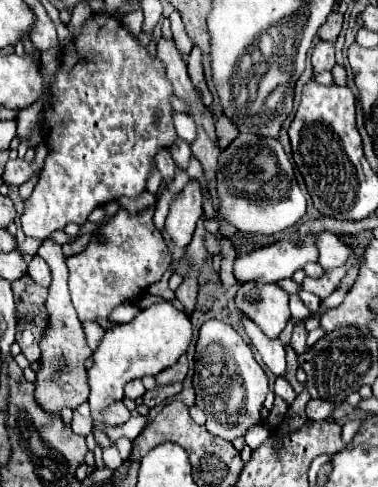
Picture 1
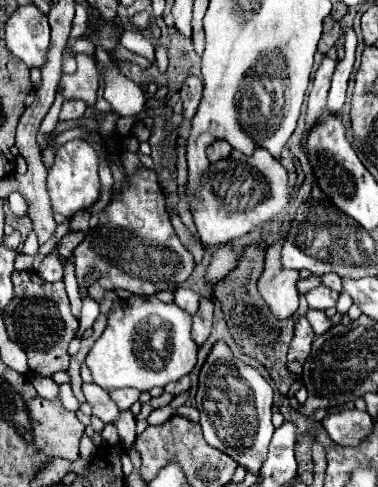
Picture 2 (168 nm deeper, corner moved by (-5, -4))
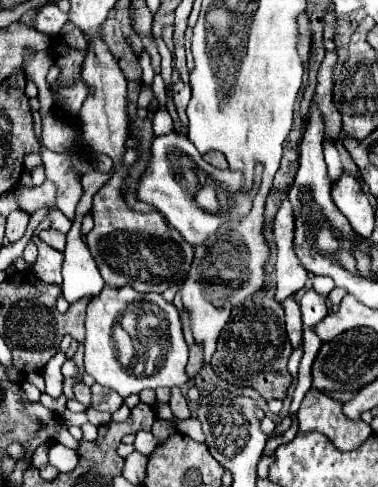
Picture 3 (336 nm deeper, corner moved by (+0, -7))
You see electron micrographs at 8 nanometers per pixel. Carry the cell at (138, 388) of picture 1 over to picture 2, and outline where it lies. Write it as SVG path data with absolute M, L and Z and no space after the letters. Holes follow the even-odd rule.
M116 389L114 393L110 393L110 397L116 401L120 409L128 409L132 403L138 401L140 391L138 389Z

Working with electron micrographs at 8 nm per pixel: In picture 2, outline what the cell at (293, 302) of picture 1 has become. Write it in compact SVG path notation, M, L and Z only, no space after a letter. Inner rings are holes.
M308 309L306 319L310 321L310 325L312 325L312 329L314 329L314 333L316 333L316 335L320 335L320 333L324 333L324 331L328 331L328 329L330 329L330 321L328 321L328 317L324 315L324 311Z

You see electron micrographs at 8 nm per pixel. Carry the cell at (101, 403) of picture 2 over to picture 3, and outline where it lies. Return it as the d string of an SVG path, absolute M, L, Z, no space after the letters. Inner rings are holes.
M75 382L73 384L73 394L81 404L85 404L87 408L91 406L91 388L85 382Z

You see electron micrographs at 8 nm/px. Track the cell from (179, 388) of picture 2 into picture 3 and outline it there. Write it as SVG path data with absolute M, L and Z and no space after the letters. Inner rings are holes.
M171 388L171 400L169 400L169 406L171 406L171 412L177 420L185 420L191 416L189 412L189 406L187 406L187 400L185 396L181 394L179 388Z

